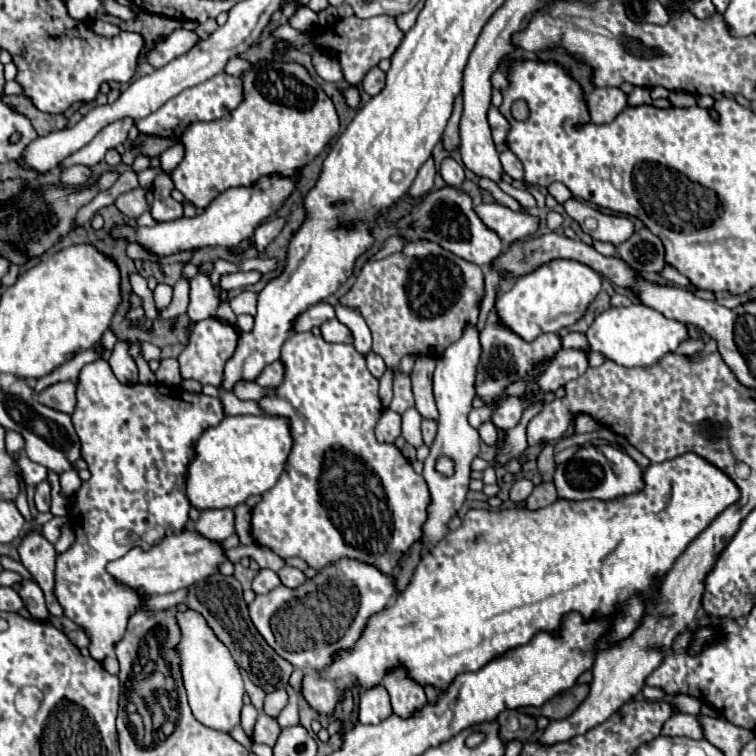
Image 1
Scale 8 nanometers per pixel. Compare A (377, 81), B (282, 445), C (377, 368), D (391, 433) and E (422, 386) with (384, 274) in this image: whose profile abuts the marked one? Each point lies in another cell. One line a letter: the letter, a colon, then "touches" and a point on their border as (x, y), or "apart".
A: apart
B: apart
C: touches (381, 357)
D: touches (394, 411)
E: touches (426, 356)

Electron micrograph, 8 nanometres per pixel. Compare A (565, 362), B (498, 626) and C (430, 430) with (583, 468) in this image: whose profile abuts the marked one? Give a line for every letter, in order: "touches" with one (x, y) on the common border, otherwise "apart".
A: apart
B: touches (607, 500)
C: apart

